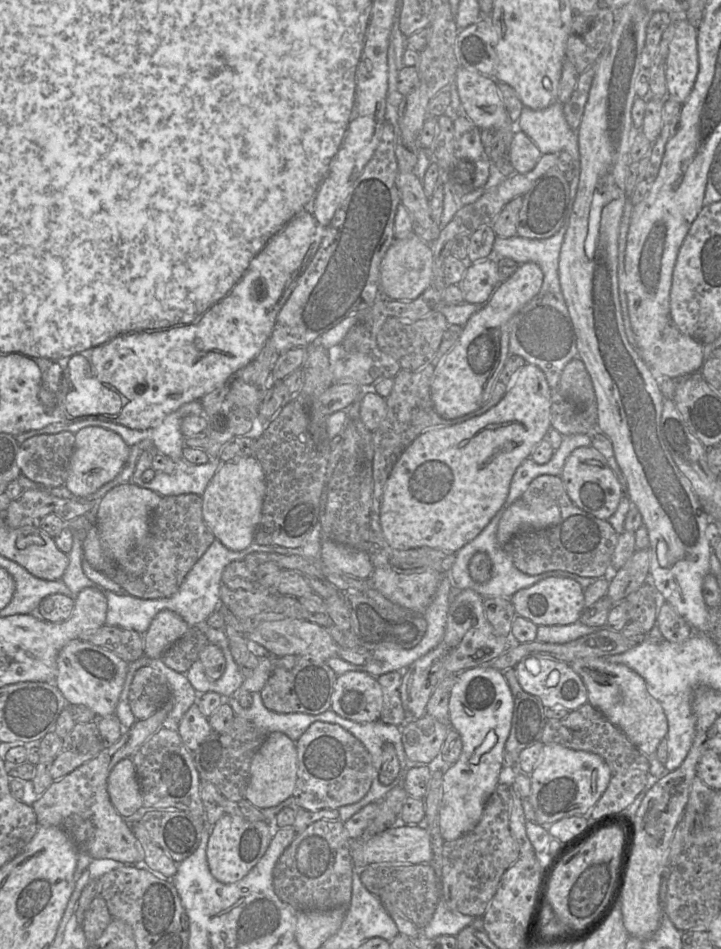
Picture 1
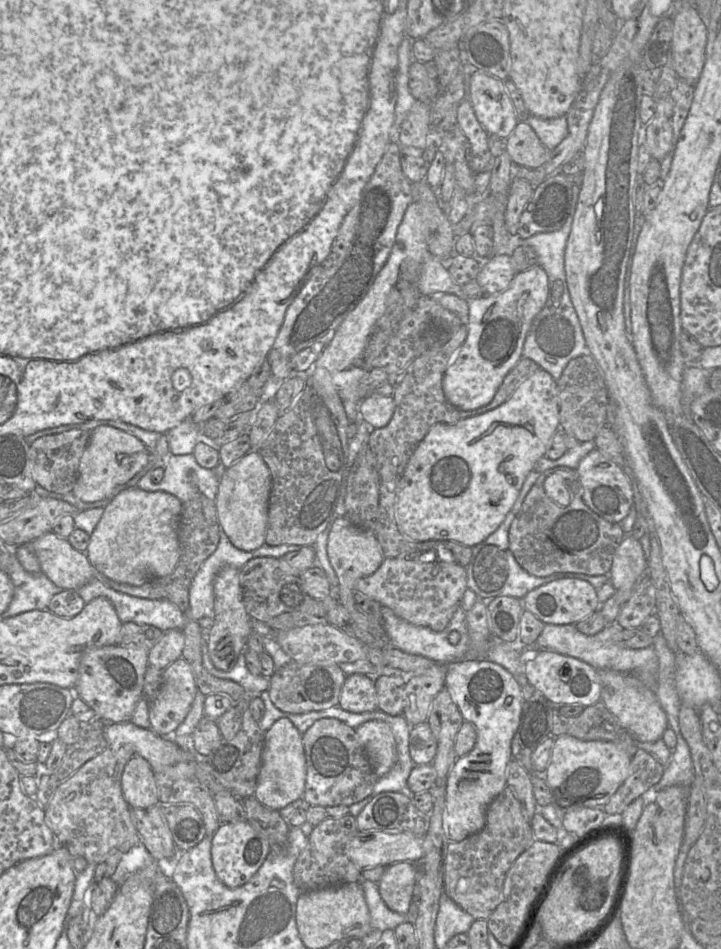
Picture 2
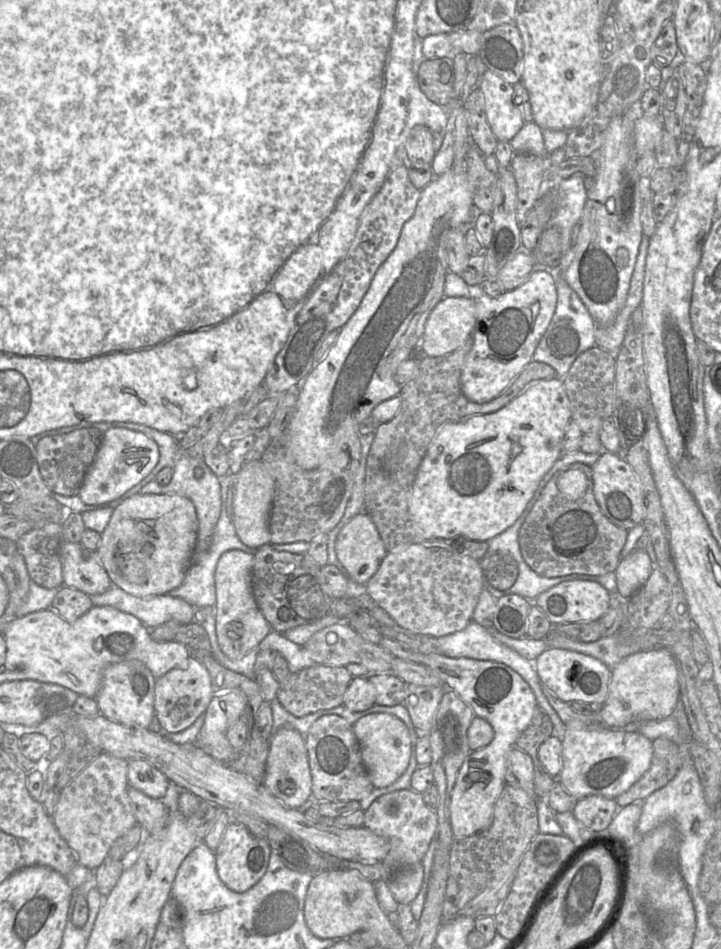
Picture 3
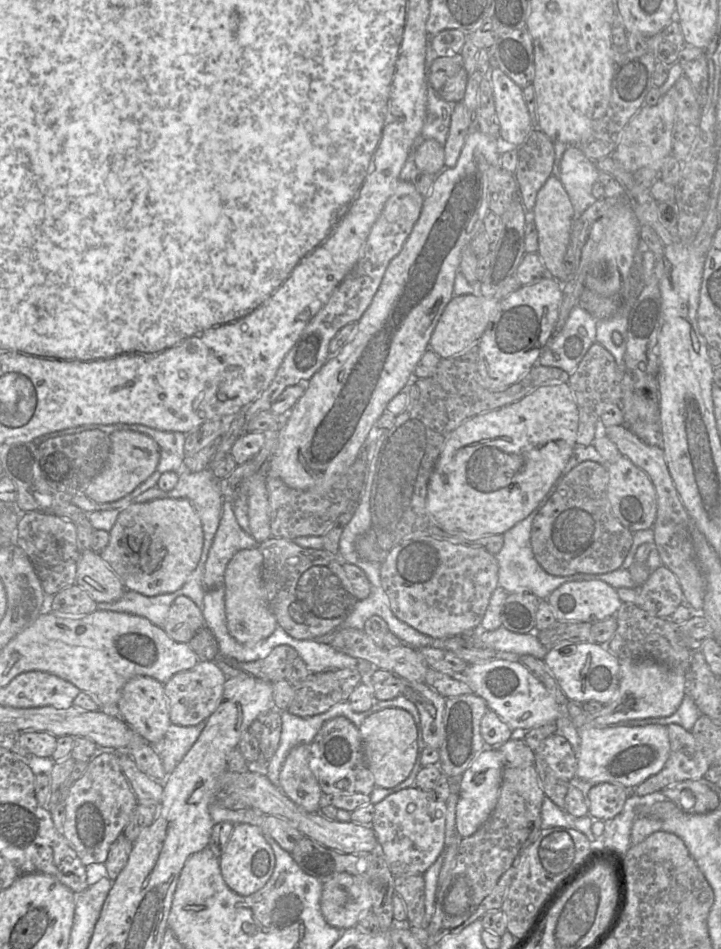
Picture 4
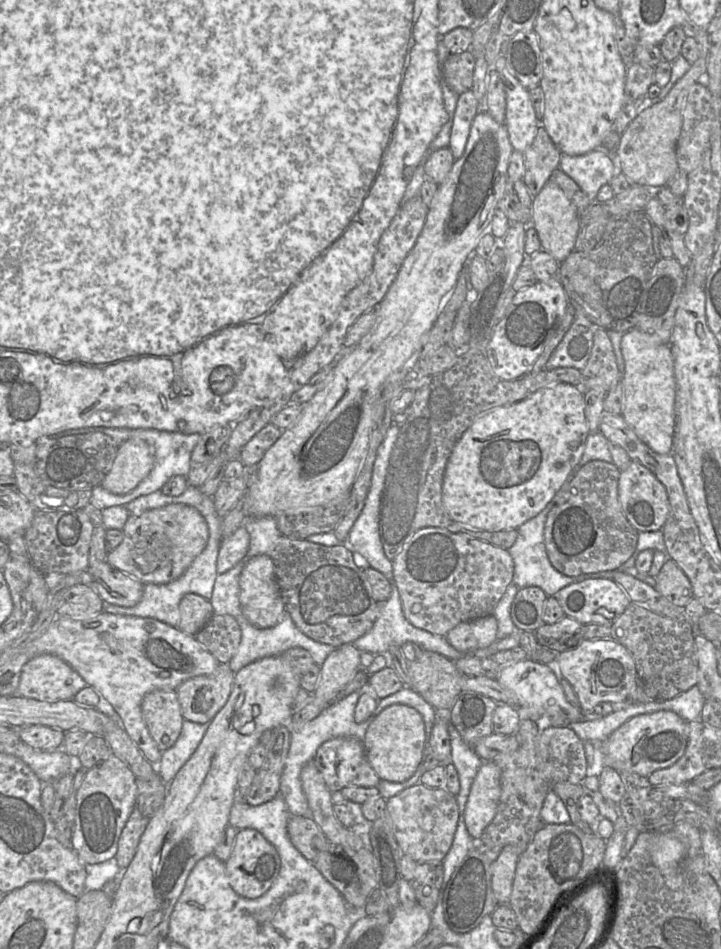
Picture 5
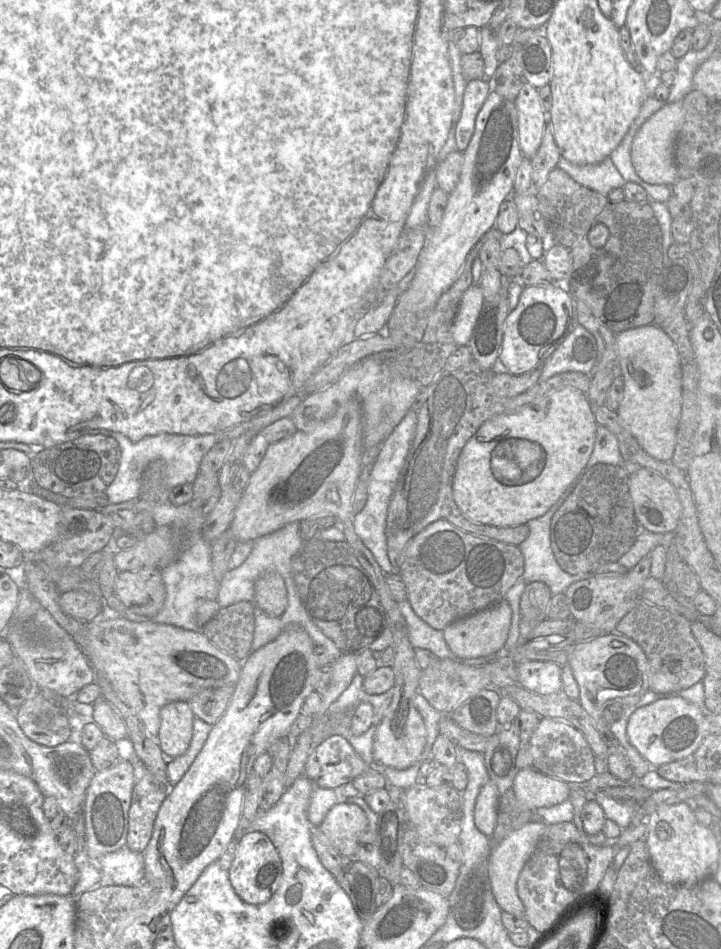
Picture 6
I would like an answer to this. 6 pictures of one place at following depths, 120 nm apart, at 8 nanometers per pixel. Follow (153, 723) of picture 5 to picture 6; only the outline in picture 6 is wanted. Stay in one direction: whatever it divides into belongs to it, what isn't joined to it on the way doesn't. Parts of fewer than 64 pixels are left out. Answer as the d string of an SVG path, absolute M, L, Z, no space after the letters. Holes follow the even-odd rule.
M174 701L162 707L157 741L165 756L176 758L187 751L193 736L194 718L187 701Z

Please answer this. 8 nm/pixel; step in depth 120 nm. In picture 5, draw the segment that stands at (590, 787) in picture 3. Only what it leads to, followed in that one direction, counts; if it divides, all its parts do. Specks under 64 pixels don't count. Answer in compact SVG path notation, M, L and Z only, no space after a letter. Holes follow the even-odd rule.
M660 710L635 716L616 729L602 744L604 766L615 770L626 770L642 777L648 777L658 769L673 765L684 754L688 742L687 721L670 710Z

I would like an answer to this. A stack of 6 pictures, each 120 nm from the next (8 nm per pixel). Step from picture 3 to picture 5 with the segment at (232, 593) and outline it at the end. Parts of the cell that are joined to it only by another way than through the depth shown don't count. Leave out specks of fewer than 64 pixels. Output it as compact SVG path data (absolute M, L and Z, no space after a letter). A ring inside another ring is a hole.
M269 555L251 558L242 570L239 585L241 610L251 625L271 628L283 618L285 605Z

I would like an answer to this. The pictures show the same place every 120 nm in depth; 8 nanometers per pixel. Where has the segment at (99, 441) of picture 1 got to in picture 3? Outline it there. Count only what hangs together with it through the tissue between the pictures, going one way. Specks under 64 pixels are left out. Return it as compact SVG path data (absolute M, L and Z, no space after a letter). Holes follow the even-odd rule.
M110 428L103 432L102 443L87 471L78 496L88 505L113 501L143 480L156 466L159 449L147 435L127 428Z

